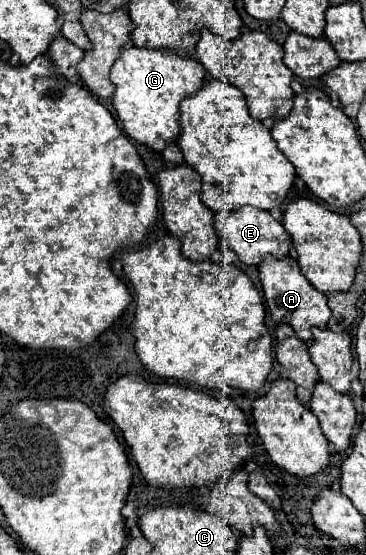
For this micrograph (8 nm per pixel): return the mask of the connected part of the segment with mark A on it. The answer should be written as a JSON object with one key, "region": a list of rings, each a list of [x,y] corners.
{"region":[[[269,256],[269,260],[263,260],[259,264],[259,276],[261,276],[263,294],[265,294],[273,320],[291,324],[301,340],[309,340],[311,328],[325,326],[327,320],[331,318],[331,308],[327,306],[327,296],[323,292],[315,290],[307,282],[307,278],[301,274],[297,262],[291,256],[285,256],[283,260],[275,260],[275,256]]]}

